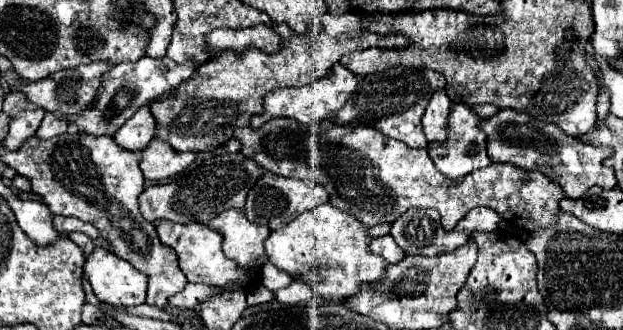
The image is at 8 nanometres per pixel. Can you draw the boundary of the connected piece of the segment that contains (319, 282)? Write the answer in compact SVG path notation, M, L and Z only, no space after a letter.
M321 204L271 232L265 240L265 252L277 268L289 272L295 280L313 282L317 294L327 302L343 302L357 294L363 282L375 282L385 276L387 262L373 256L369 244L371 236L367 234L367 226L331 204Z

